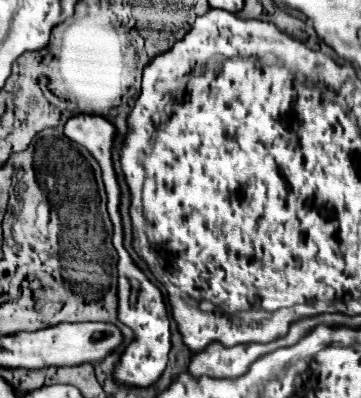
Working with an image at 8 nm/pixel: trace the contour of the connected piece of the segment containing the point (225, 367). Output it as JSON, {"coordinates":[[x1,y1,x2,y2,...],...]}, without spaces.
{"coordinates":[[280,340,270,344,246,344,246,346,232,346,224,348,222,344,214,342,204,352,192,356,190,362,190,374,194,378,210,376,210,378,240,378,244,372,248,372,250,364,266,356,268,352,274,352,276,348,284,348]]}

